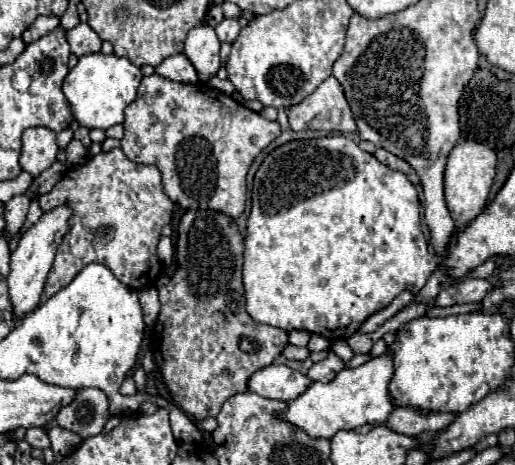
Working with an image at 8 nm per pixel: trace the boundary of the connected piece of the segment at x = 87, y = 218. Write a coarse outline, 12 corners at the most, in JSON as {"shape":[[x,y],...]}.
{"shape":[[120,148],[70,168],[43,213],[74,210],[42,302],[92,262],[158,280],[174,204]]}

